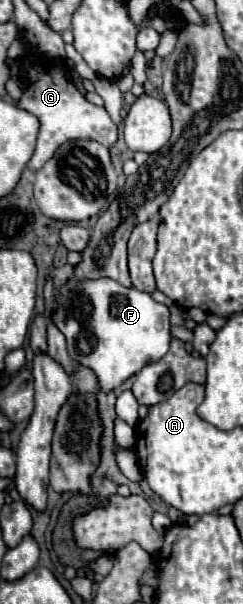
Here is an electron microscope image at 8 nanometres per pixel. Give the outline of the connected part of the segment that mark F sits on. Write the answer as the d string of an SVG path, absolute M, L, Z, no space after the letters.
M76 277L68 279L68 283L58 291L58 311L50 319L58 325L58 329L64 333L68 341L68 355L74 363L90 367L100 381L100 387L104 391L120 387L128 377L138 373L142 367L156 363L166 355L170 345L170 309L162 303L156 303L148 293L138 291L134 287L126 289L120 283L102 277L102 279L88 279L78 281Z

